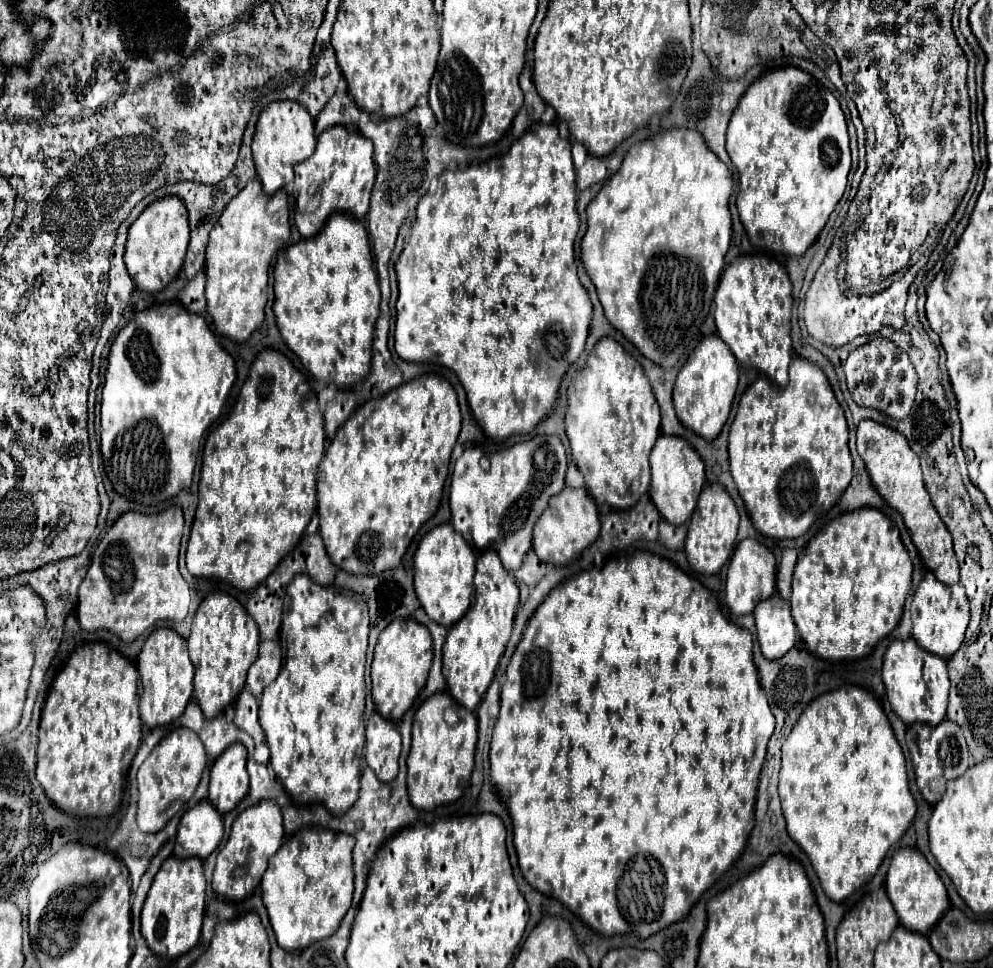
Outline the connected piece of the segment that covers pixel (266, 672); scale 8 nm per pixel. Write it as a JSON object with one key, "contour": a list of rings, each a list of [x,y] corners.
{"contour":[[[263,640],[259,644],[259,656],[247,672],[247,688],[255,698],[261,698],[265,686],[269,686],[281,670],[281,646],[275,640]]]}

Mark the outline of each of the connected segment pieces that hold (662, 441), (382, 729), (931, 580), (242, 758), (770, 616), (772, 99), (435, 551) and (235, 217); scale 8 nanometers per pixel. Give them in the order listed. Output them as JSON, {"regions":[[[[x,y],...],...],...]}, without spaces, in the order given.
{"regions":[[[[661,434],[655,446],[651,448],[649,462],[651,462],[651,488],[649,488],[651,502],[667,522],[685,524],[691,518],[697,506],[699,492],[705,486],[705,468],[701,456],[683,438]]],[[[371,714],[365,720],[365,760],[379,780],[391,782],[397,776],[401,734],[391,720]]],[[[927,572],[915,590],[915,596],[911,602],[911,620],[913,620],[911,636],[923,650],[941,658],[949,658],[959,650],[965,638],[965,628],[969,624],[969,602],[963,586],[961,584],[947,586],[939,582],[935,574]]],[[[231,744],[213,764],[209,780],[209,802],[221,812],[229,812],[249,790],[247,748]]],[[[773,594],[771,598],[759,602],[753,616],[757,638],[765,658],[781,658],[795,646],[797,628],[791,618],[791,606],[779,594]]],[[[785,66],[785,68],[775,68],[767,74],[763,74],[761,78],[757,78],[751,88],[747,88],[747,92],[743,94],[743,98],[739,100],[739,106],[735,108],[735,114],[731,116],[729,128],[727,128],[727,152],[729,158],[733,162],[733,166],[739,172],[739,196],[737,196],[737,210],[741,216],[741,222],[745,226],[745,232],[751,240],[751,244],[761,246],[761,248],[769,248],[773,252],[779,254],[789,254],[789,256],[801,256],[805,254],[805,250],[817,240],[819,232],[823,230],[823,226],[827,224],[831,212],[835,210],[835,206],[839,204],[839,200],[845,194],[847,188],[847,176],[851,170],[851,148],[849,148],[849,132],[847,132],[847,122],[845,122],[845,114],[839,106],[839,100],[819,82],[815,80],[809,72],[799,70],[795,66]]],[[[441,524],[427,532],[415,552],[415,594],[427,612],[427,616],[441,624],[451,626],[467,612],[473,594],[473,574],[475,574],[475,554],[471,546],[463,540],[453,526]]],[[[251,180],[223,210],[215,230],[211,230],[207,244],[207,312],[219,334],[245,342],[263,322],[263,308],[267,304],[269,264],[273,254],[289,240],[289,200],[281,188],[273,196],[263,192],[261,182]]]]}

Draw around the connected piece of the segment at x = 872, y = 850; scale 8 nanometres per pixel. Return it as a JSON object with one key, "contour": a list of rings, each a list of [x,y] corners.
{"contour":[[[859,686],[827,692],[807,704],[783,742],[779,790],[787,832],[811,858],[825,894],[835,902],[845,900],[877,872],[883,856],[903,836],[917,812],[907,784],[905,756],[889,718],[873,694]]]}

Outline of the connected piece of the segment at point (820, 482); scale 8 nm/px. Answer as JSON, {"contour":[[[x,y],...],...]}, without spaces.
{"contour":[[[793,358],[789,366],[789,384],[783,392],[769,378],[755,380],[743,394],[737,416],[729,430],[731,476],[741,498],[747,504],[753,526],[771,538],[799,538],[829,508],[833,508],[851,482],[851,454],[843,408],[835,400],[831,384],[823,370],[805,360]]]}

